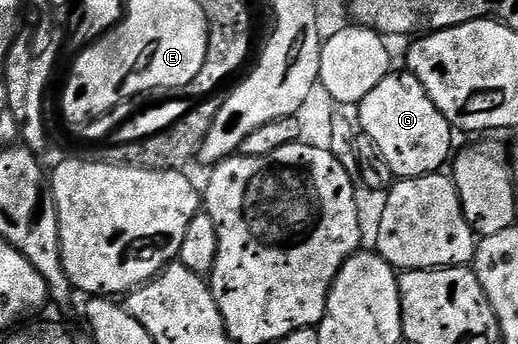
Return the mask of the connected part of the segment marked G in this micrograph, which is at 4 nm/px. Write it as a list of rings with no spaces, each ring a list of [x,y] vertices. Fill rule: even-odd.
[[[390,72],[356,107],[355,113],[362,135],[375,140],[375,148],[383,152],[387,168],[391,168],[394,179],[418,178],[438,173],[441,166],[450,161],[455,131],[449,121],[435,108],[431,96],[419,84],[414,74]]]

